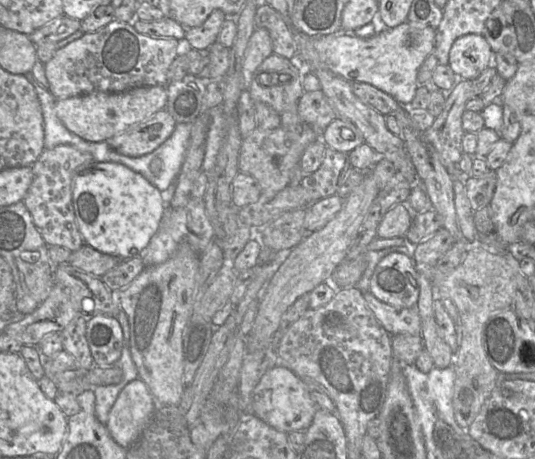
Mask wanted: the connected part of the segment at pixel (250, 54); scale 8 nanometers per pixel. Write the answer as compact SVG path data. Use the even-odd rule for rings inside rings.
M255 28L242 67L243 91L249 91L255 71L272 53L274 52L269 31L265 28Z

